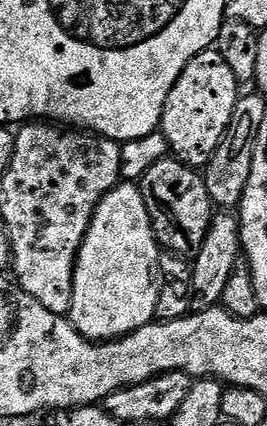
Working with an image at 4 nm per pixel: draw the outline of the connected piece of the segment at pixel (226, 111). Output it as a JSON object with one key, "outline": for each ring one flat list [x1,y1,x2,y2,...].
{"outline":[[217,49,201,51,192,57,168,93,160,124,173,158,195,169,205,168,232,121,239,98,240,84,236,81,236,73,232,73,232,68]]}

